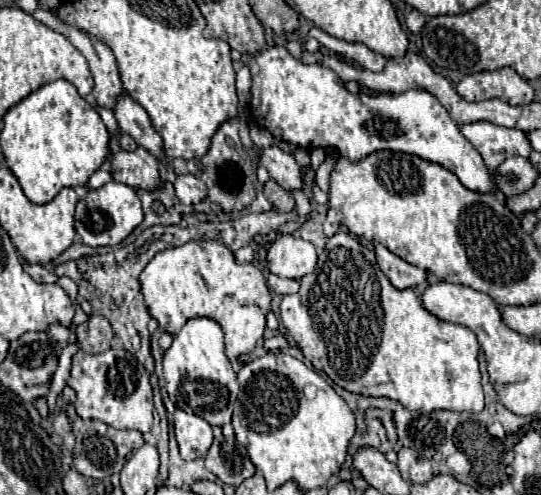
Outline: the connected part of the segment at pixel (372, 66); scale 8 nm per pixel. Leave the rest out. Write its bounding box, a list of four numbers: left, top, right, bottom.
[309,26,387,72]

